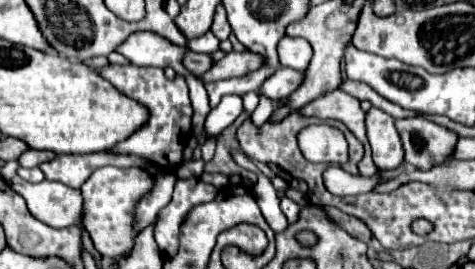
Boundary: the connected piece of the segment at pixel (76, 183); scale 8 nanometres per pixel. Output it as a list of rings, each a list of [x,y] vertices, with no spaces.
[[[108,153],[92,155],[56,155],[52,161],[42,163],[40,169],[50,181],[60,181],[68,187],[80,189],[86,183],[86,177],[98,167],[144,167],[146,161],[140,157],[110,157]]]

